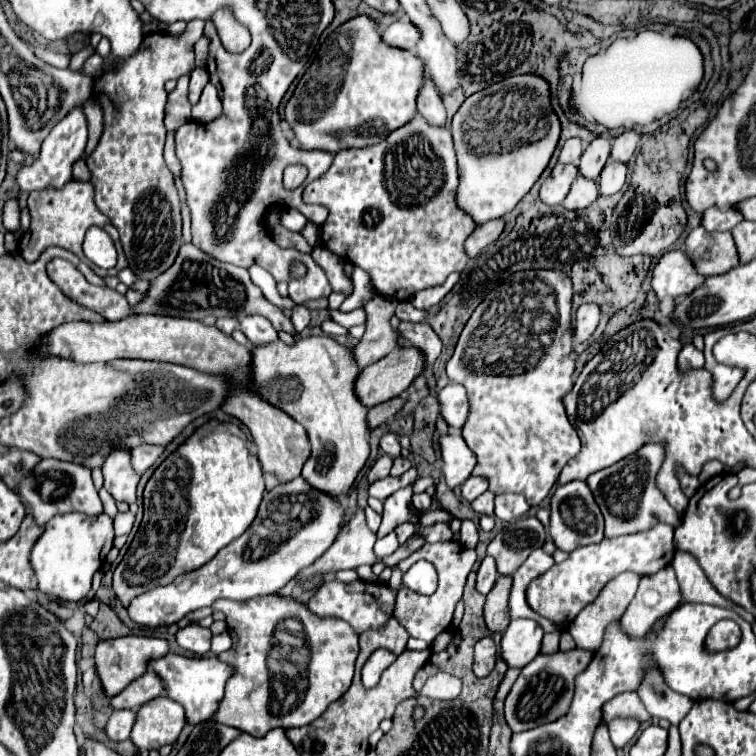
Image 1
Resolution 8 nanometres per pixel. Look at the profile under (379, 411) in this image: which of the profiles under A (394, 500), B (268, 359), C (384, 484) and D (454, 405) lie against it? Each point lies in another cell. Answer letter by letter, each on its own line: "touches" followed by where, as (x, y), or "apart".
A: apart
B: touches (366, 420)
C: apart
D: apart

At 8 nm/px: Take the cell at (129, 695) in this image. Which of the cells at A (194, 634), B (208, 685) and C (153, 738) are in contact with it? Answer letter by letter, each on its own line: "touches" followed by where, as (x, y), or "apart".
A: apart
B: touches (159, 679)
C: touches (150, 699)

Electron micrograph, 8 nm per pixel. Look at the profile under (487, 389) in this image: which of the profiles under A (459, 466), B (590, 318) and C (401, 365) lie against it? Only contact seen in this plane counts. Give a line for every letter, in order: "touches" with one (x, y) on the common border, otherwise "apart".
A: touches (472, 451)
B: touches (571, 328)
C: apart

